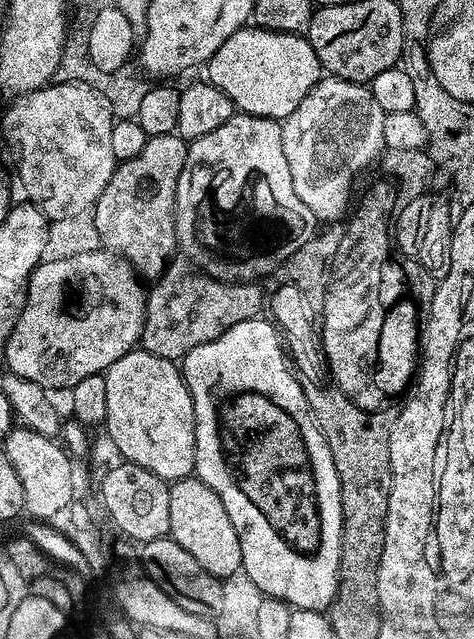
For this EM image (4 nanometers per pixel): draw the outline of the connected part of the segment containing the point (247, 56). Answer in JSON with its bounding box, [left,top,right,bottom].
[204,26,324,122]

